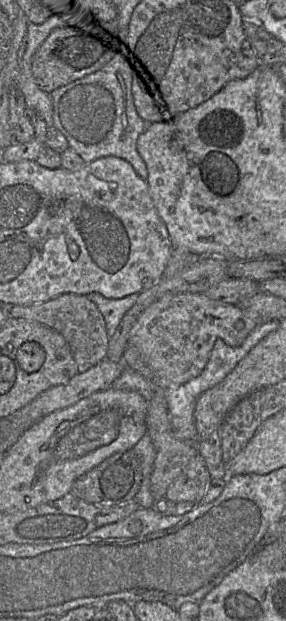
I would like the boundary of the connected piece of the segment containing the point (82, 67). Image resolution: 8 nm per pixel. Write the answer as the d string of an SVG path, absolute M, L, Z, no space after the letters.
M116 18L81 20L54 29L32 58L32 76L38 87L47 93L68 85L104 67L115 55L120 44Z

